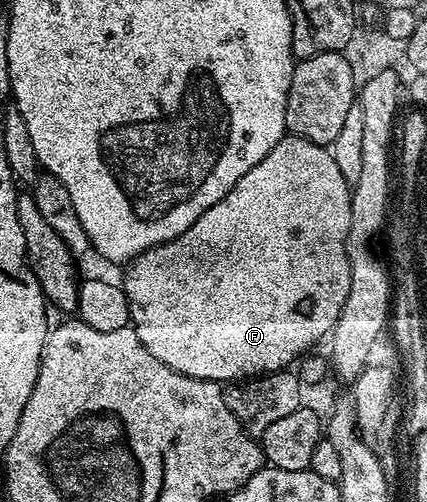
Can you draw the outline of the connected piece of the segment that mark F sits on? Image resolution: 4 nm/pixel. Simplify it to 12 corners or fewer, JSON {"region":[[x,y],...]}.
{"region":[[287,134],[130,260],[144,349],[289,368],[348,301],[351,184]]}

